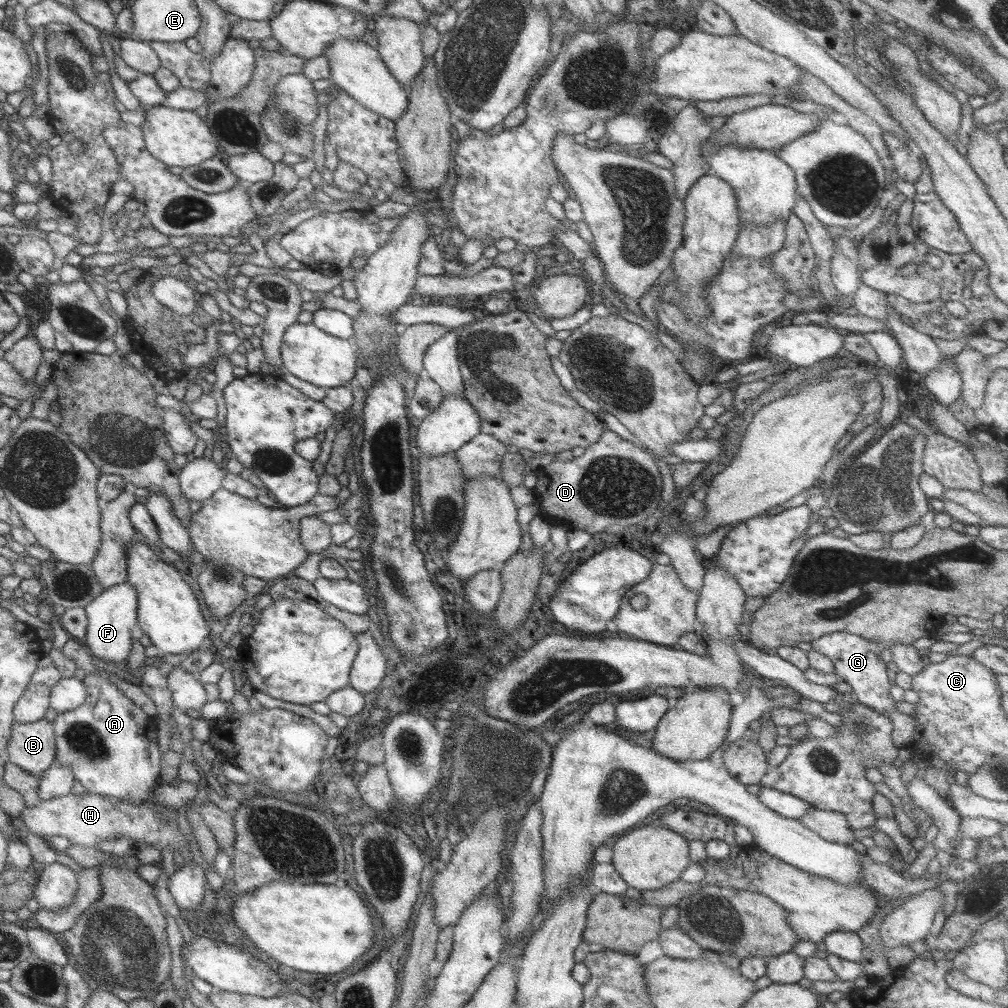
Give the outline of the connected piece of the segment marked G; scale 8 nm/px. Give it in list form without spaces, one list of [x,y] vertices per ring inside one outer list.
[[[834,632],[822,636],[814,640],[811,645],[812,650],[820,652],[822,656],[826,656],[834,664],[834,674],[838,678],[842,678],[846,684],[850,684],[852,693],[855,698],[859,699],[857,703],[866,706],[877,714],[886,715],[886,718],[892,722],[894,746],[903,748],[912,742],[916,721],[912,715],[908,716],[899,712],[897,702],[890,695],[891,680],[886,674],[886,663],[880,657],[882,650],[884,650],[883,646],[848,632]]]

